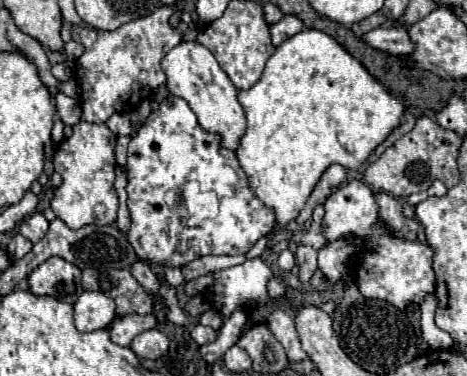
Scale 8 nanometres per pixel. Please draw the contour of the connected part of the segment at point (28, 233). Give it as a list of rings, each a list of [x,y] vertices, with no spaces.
[[[33,213],[33,215],[25,217],[19,225],[19,233],[23,237],[27,237],[31,243],[37,243],[39,239],[43,239],[47,229],[49,229],[49,221],[41,213]]]

